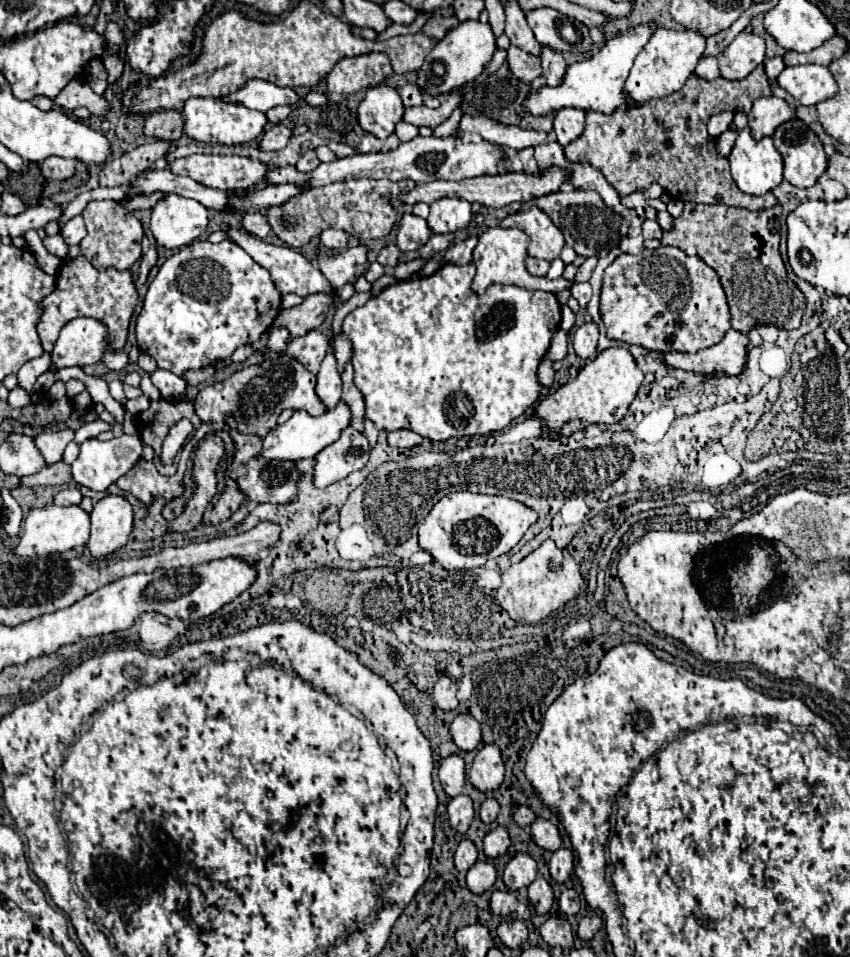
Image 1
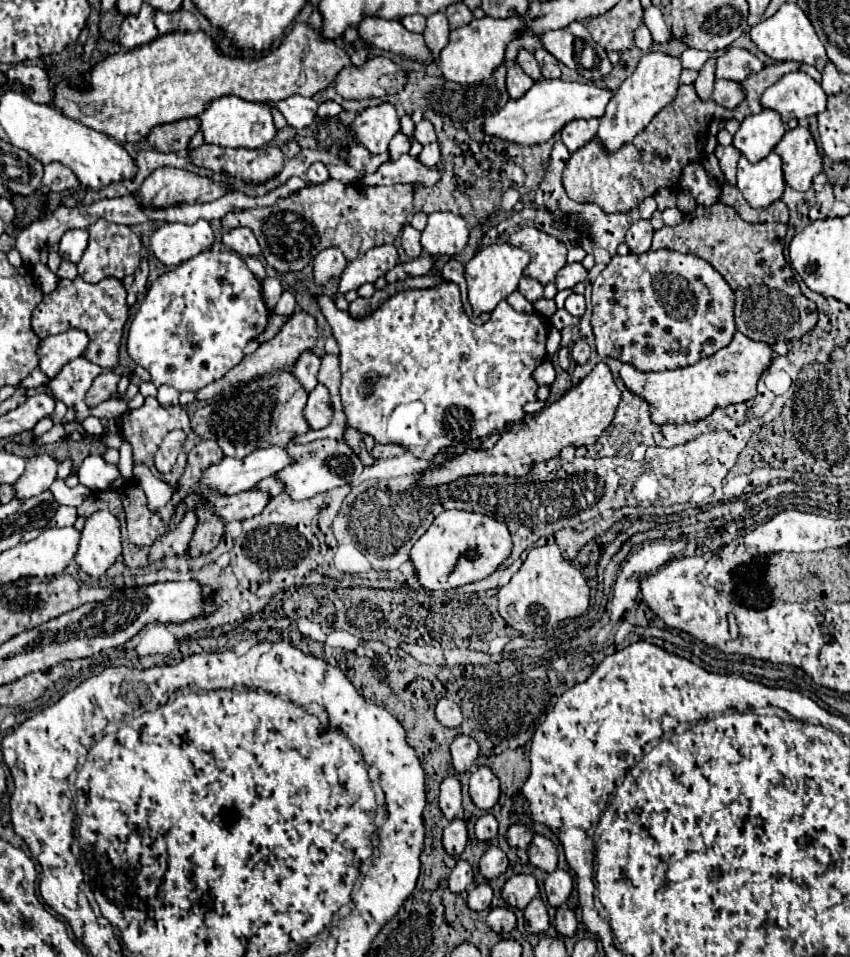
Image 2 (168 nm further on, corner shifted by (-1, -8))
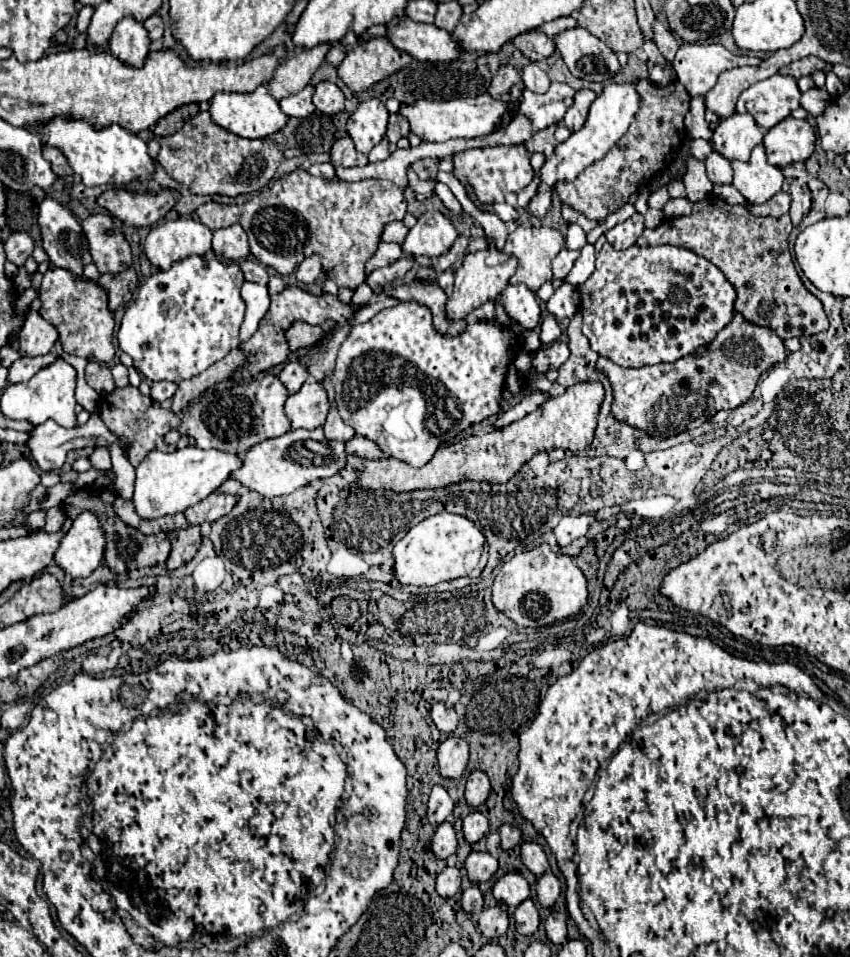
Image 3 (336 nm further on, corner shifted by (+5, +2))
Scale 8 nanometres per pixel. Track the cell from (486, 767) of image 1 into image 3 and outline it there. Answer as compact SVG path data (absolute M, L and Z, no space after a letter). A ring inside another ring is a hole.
M473 770L467 776L467 784L465 784L465 802L473 808L481 806L489 796L489 778L485 772L481 770Z

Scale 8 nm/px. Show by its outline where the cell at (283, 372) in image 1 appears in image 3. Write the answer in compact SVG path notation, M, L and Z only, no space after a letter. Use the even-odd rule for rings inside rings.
M267 374L261 380L239 382L225 390L213 390L199 396L189 406L189 410L181 416L183 424L179 432L195 438L199 448L215 448L241 456L245 450L249 450L249 446L255 446L267 438L277 438L291 430L291 422L283 412L285 398L287 390L273 374Z

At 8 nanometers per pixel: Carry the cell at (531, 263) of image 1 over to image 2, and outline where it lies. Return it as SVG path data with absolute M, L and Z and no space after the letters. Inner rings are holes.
M523 276L521 282L519 282L519 292L521 292L529 302L535 302L535 300L543 298L543 284L541 284L537 278Z

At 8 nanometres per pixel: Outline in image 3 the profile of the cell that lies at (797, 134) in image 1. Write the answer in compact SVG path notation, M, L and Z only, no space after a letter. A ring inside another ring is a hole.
M787 116L765 134L763 146L767 160L785 168L793 162L805 162L813 154L815 132L807 120Z

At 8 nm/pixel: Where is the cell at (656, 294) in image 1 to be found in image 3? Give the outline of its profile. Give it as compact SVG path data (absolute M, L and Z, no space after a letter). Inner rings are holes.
M603 244L595 260L593 274L579 286L579 296L583 334L589 338L591 348L599 356L605 356L625 368L675 362L693 354L697 348L707 346L717 332L733 320L733 304L737 300L737 292L723 272L691 250L679 246L631 246L627 250L615 250L611 244Z

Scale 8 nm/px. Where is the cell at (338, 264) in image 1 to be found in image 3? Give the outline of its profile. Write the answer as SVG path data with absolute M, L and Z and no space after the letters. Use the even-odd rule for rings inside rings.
M381 242L379 248L377 248L377 252L375 252L375 256L365 264L365 272L371 274L371 272L377 270L377 268L383 268L383 266L393 264L395 260L401 258L401 254L403 254L403 252L401 252L401 246L399 246L399 244Z

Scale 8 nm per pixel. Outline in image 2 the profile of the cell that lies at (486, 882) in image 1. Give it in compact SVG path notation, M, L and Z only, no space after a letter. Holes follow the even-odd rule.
M487 882L483 884L475 884L469 888L469 898L467 898L467 904L471 910L487 910L489 904L491 904L491 898L493 898L493 890Z

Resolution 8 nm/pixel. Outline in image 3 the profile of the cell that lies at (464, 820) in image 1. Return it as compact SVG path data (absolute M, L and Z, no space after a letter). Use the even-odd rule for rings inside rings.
M443 822L441 826L437 826L437 830L431 838L431 852L439 860L447 860L457 852L457 836L455 836L455 830L451 824Z

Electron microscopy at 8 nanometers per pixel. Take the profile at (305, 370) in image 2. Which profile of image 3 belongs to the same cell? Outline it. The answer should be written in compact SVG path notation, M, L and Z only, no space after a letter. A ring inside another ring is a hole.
M287 362L285 368L279 372L279 380L283 382L289 394L295 394L307 380L307 370L299 362Z

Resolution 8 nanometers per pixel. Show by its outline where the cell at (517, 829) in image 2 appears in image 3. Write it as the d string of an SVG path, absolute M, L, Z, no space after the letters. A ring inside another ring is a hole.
M503 824L499 828L499 836L501 836L501 848L503 850L511 850L521 842L521 830L513 824Z

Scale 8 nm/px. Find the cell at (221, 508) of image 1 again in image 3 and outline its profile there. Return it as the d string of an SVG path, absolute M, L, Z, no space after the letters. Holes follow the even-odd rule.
M189 526L185 530L177 530L175 532L175 542L173 542L173 536L171 536L171 544L175 548L171 548L171 554L167 558L167 570L175 570L175 568L181 568L185 566L199 550L201 546L201 534L199 534L199 528L197 526Z

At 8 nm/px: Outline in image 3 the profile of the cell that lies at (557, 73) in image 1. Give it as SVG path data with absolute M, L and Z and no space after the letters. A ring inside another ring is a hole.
M527 30L523 34L517 34L511 40L513 48L517 48L525 58L529 58L531 62L541 62L545 58L549 58L555 52L553 40L549 36L545 36L543 32L537 30Z

